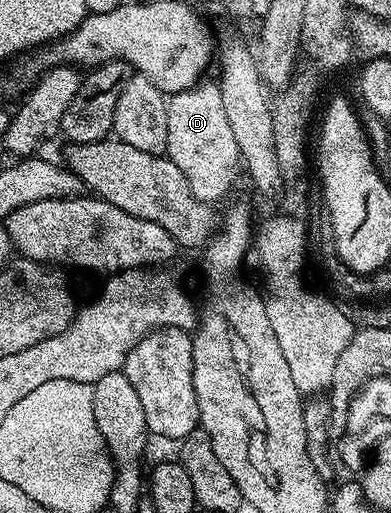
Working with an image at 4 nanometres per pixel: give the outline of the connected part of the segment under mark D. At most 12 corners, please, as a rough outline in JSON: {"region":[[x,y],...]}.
{"region":[[222,90],[168,98],[165,155],[215,205],[241,160]]}

